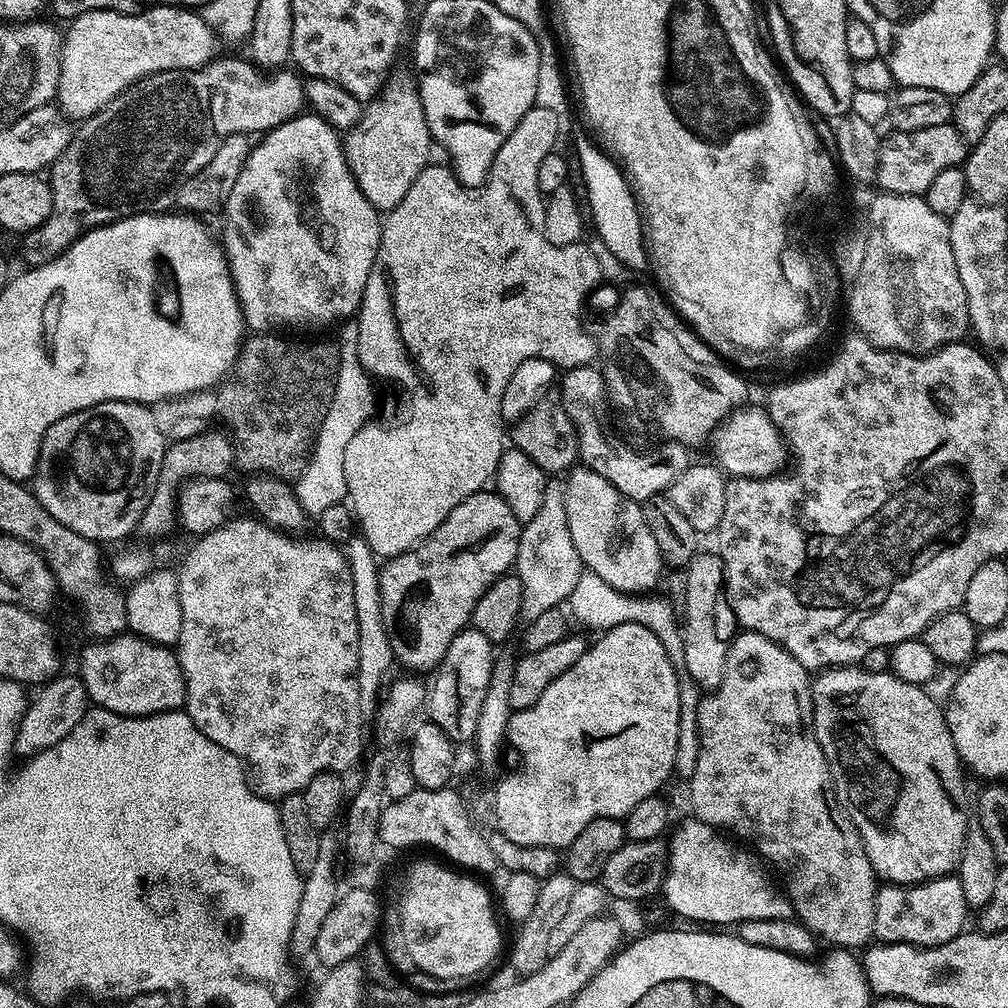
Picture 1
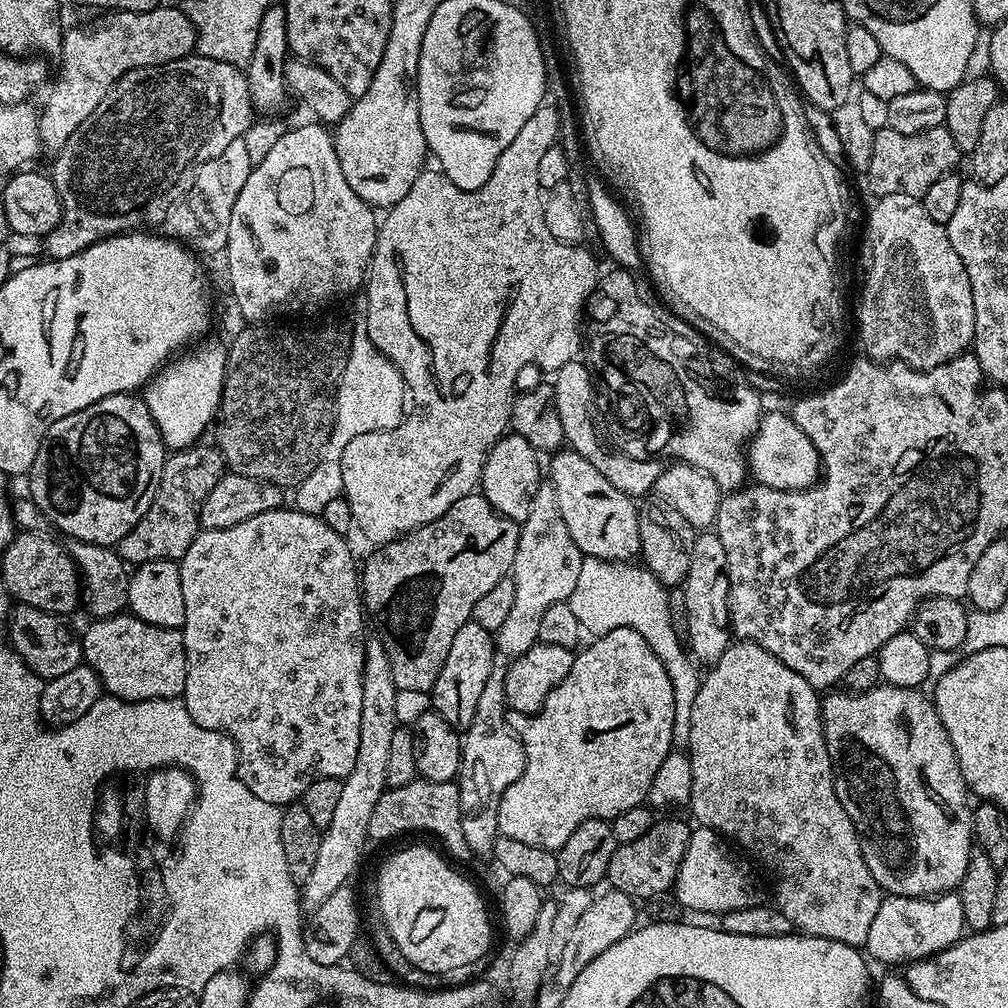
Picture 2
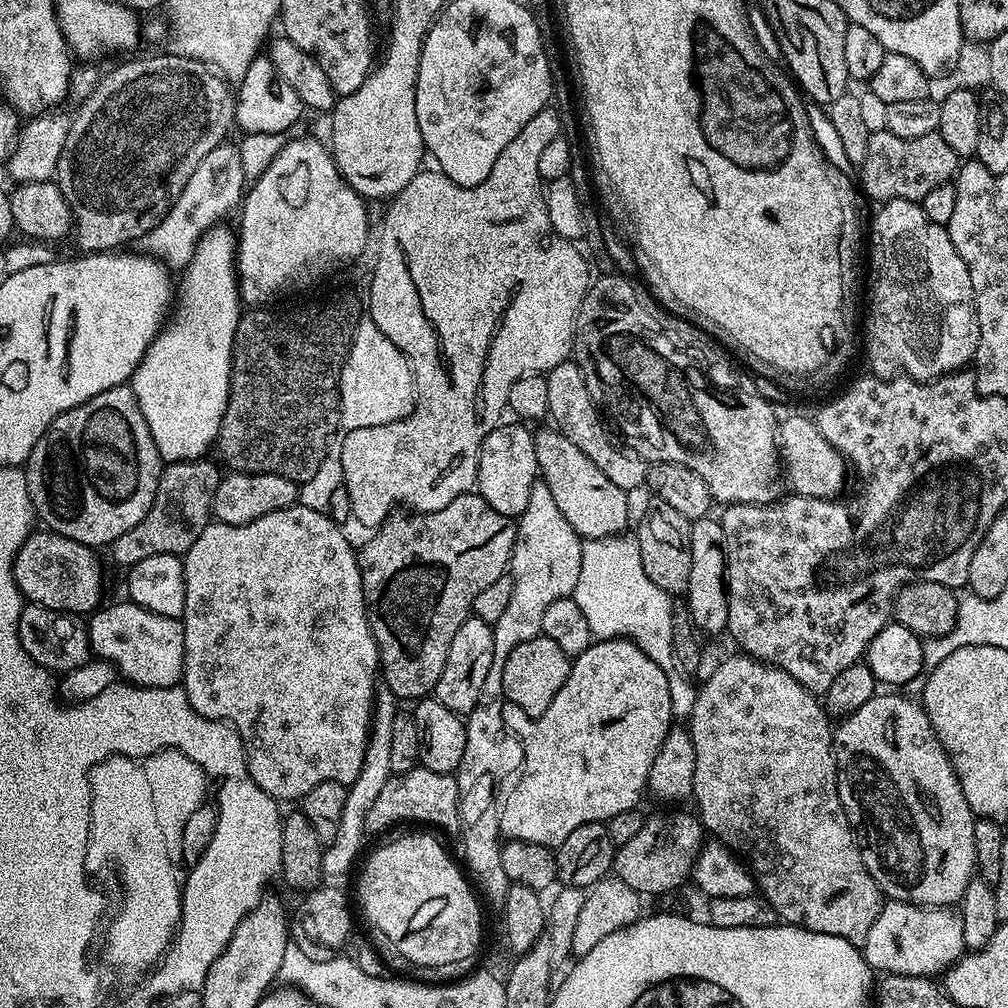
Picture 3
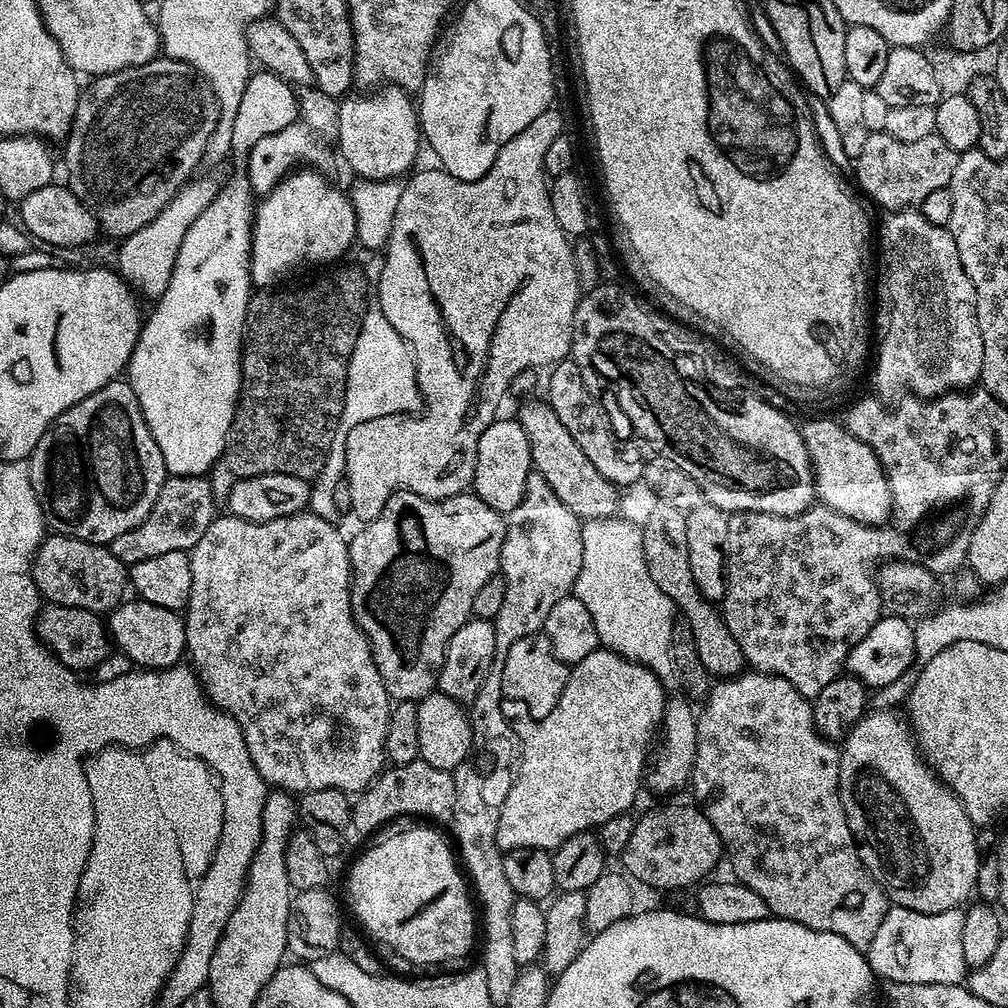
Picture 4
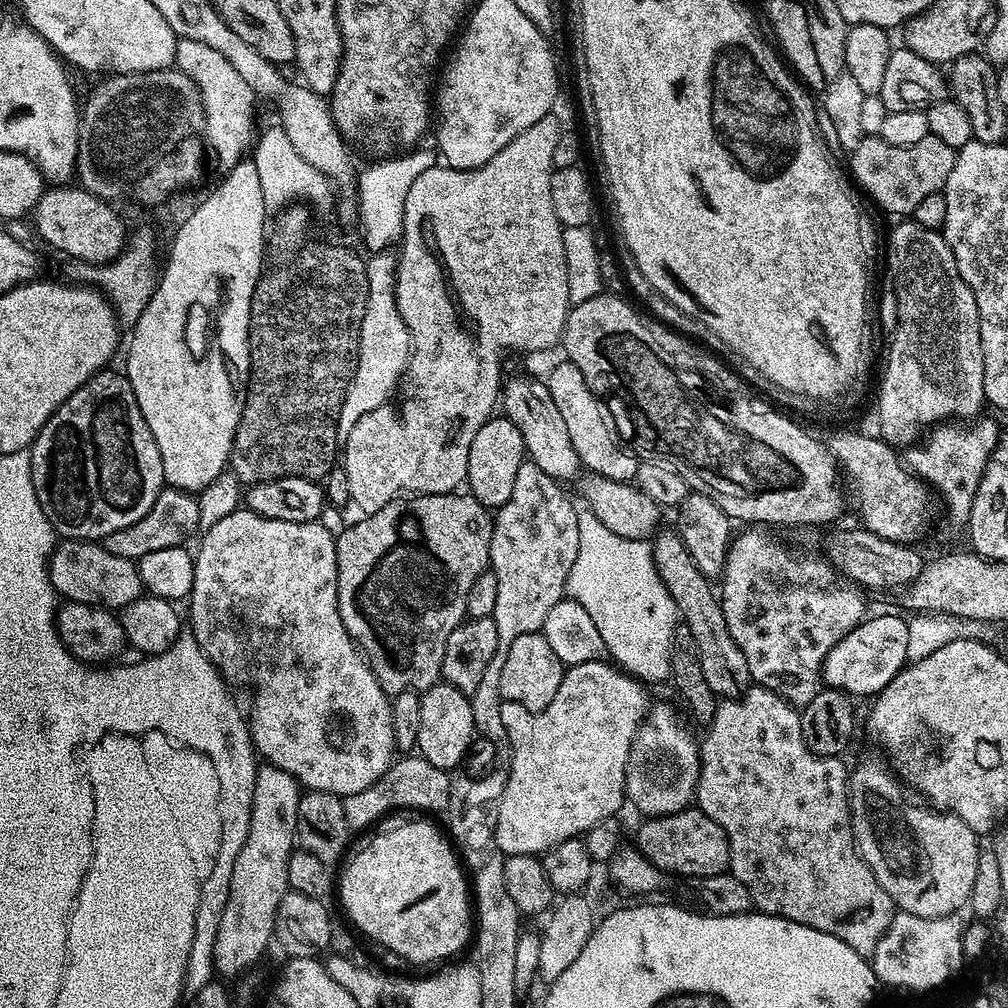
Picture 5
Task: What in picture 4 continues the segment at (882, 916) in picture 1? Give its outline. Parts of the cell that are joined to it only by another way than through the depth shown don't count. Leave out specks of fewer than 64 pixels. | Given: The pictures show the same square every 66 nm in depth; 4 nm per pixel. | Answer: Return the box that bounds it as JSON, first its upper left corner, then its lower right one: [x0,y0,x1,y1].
[866,907,970,984]

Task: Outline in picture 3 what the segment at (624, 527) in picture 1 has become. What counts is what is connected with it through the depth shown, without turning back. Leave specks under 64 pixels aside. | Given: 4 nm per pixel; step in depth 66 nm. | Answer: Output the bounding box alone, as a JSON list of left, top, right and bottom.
[534,428,629,540]

